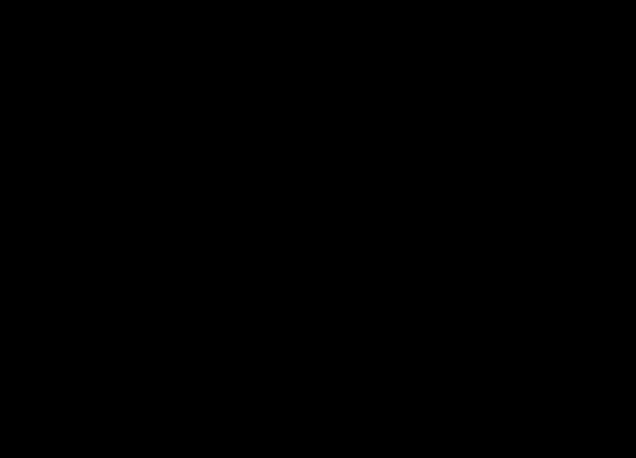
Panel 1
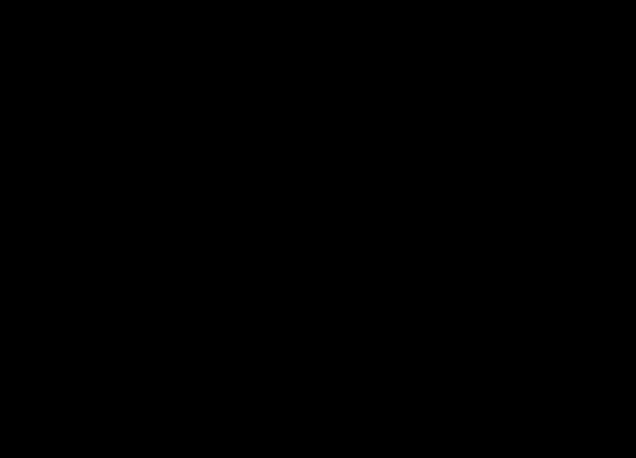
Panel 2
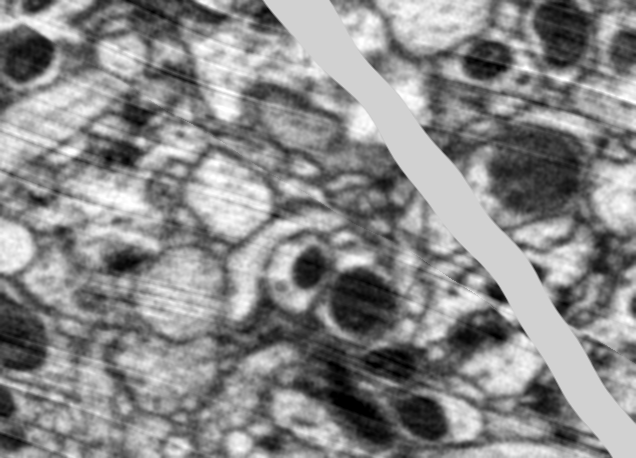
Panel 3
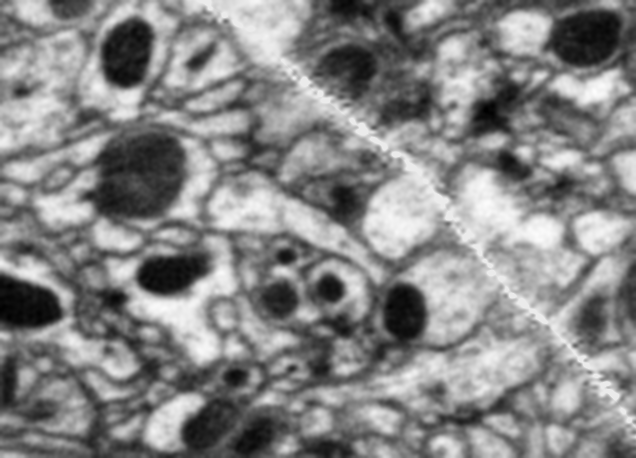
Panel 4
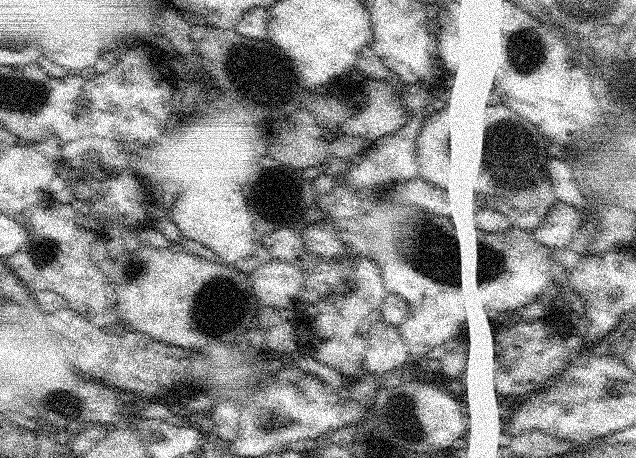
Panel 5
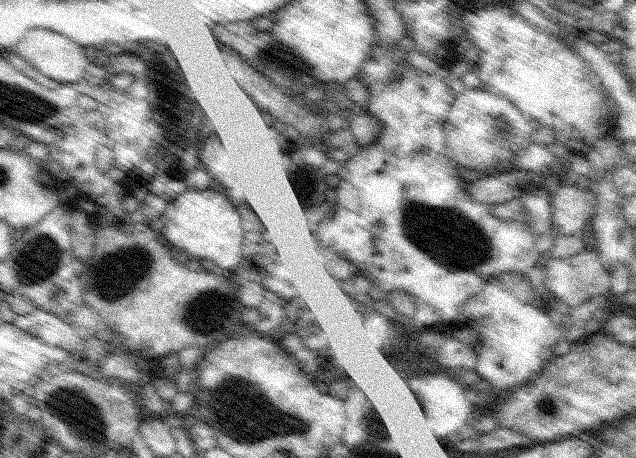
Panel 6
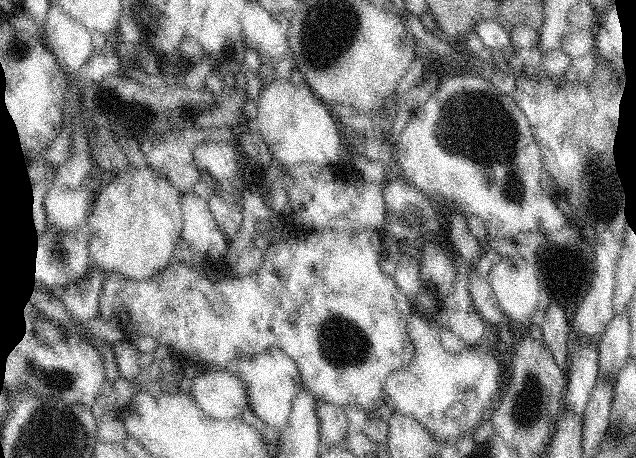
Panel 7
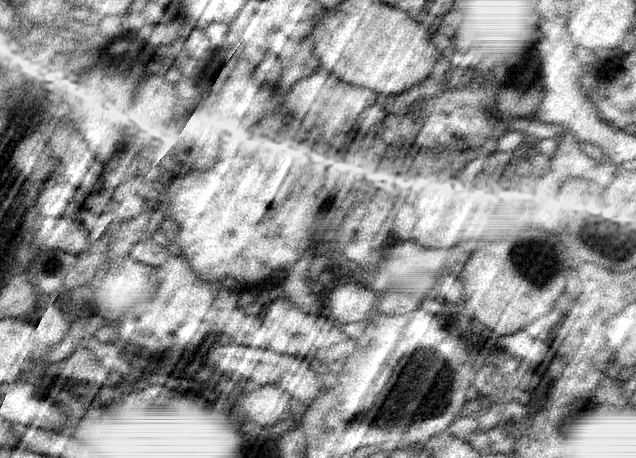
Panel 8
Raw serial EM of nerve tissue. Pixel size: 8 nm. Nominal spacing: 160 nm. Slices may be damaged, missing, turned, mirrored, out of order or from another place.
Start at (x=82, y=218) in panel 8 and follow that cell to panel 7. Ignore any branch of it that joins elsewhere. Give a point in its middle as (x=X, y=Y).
(x=333, y=422)

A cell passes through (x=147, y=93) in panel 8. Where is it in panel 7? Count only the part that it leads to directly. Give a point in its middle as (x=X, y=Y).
(x=223, y=395)

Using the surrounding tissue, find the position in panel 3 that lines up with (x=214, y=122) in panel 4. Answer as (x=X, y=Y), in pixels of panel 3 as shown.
(x=461, y=114)

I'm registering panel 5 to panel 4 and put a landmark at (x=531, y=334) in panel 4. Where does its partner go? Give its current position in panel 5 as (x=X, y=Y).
(x=97, y=332)

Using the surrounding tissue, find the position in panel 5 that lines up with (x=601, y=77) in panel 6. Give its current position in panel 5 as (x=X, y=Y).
(x=606, y=84)

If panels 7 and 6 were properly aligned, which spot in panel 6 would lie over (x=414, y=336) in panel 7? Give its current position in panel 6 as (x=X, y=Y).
(x=451, y=302)

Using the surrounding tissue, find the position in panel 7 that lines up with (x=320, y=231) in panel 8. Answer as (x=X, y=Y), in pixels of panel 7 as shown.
(x=332, y=240)

